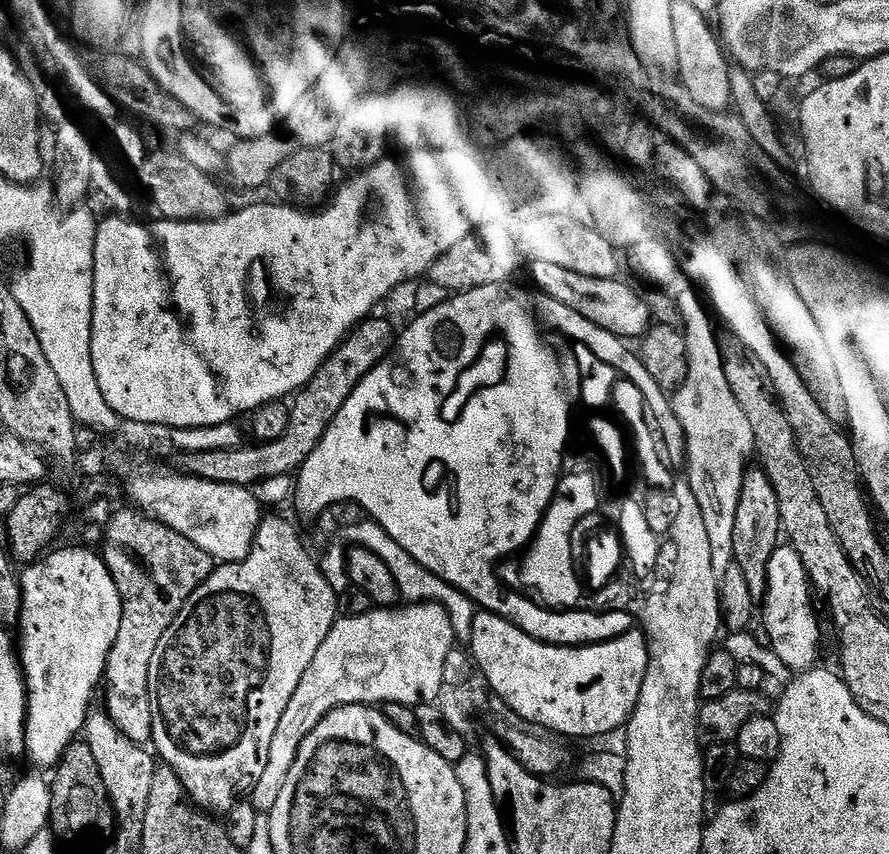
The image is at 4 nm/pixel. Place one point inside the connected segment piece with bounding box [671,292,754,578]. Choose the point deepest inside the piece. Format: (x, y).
(718, 441)

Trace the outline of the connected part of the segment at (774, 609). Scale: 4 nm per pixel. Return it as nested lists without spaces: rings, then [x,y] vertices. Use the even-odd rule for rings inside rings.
[[[781,546],[770,558],[768,571],[768,593],[762,601],[764,628],[768,631],[767,643],[770,651],[780,659],[781,665],[792,674],[809,671],[817,667],[816,660],[816,616],[812,613],[814,596],[810,591],[808,575],[802,566],[802,558],[791,546]]]

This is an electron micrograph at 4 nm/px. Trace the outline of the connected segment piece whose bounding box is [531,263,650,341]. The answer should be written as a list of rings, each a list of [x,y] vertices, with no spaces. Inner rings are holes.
[[[533,263],[532,280],[553,300],[564,308],[573,317],[588,320],[601,333],[609,332],[612,336],[621,336],[624,340],[635,341],[643,337],[650,327],[649,311],[647,305],[641,300],[636,300],[634,293],[630,292],[624,285],[616,284],[615,279],[590,280],[582,279],[580,276],[562,274],[560,268],[546,266],[545,264]]]

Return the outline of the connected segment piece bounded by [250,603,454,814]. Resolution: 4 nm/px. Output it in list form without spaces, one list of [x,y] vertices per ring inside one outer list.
[[[440,604],[400,607],[371,610],[360,618],[337,619],[330,634],[326,634],[270,741],[266,770],[250,794],[250,802],[257,813],[270,814],[274,810],[274,802],[278,802],[278,794],[282,794],[282,786],[286,786],[286,774],[290,774],[290,766],[294,766],[302,742],[335,708],[351,704],[405,704],[415,709],[421,704],[439,701],[440,692],[445,691],[442,666],[446,654],[454,650],[452,619]]]

